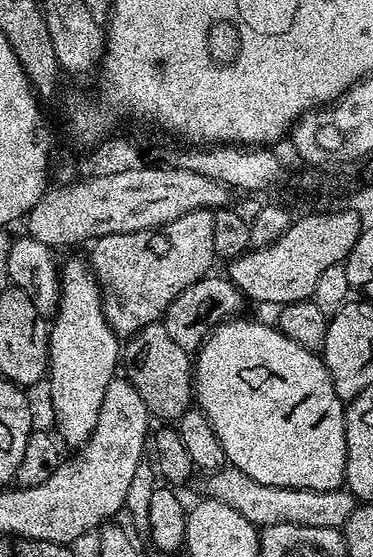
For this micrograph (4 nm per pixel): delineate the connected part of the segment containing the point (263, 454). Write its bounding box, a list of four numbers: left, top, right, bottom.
[194,317,346,491]

